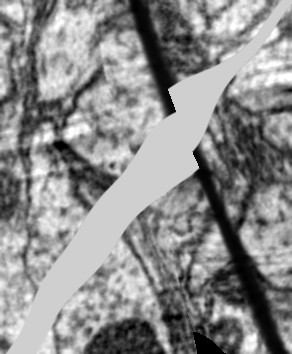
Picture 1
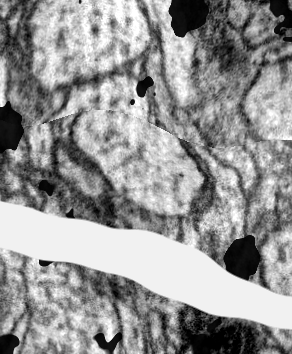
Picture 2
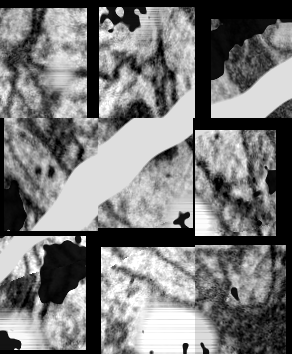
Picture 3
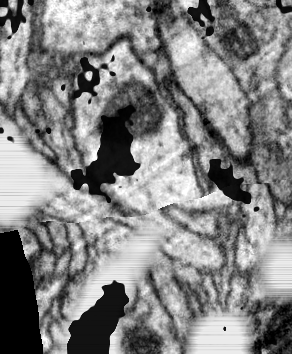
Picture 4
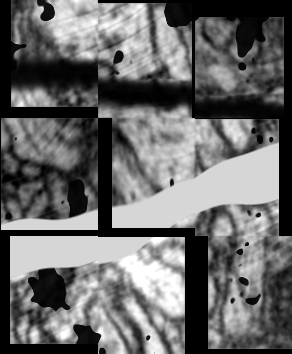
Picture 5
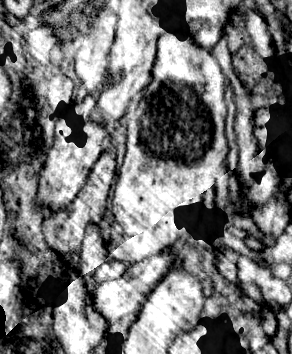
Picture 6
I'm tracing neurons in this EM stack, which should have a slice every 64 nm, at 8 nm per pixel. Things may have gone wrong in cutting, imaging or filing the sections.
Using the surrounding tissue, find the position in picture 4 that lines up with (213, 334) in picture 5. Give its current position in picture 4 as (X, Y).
(229, 293)

